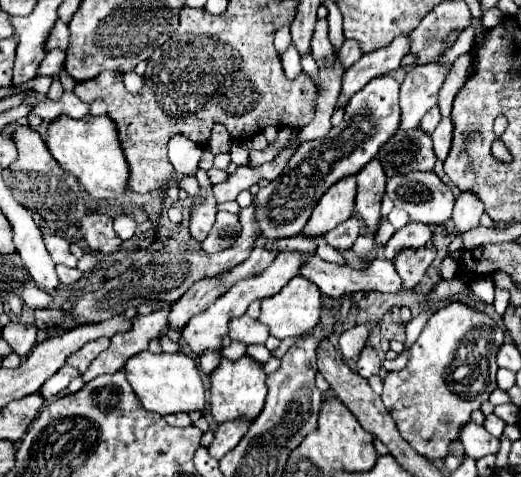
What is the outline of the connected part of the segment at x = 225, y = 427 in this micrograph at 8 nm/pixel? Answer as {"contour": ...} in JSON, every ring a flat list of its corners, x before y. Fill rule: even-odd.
{"contour":[[244,418,220,424,216,430,216,438,208,448,210,454,216,460,220,460,228,450,232,450,242,440,242,436,248,432,248,428,250,428,250,420,244,420]]}

